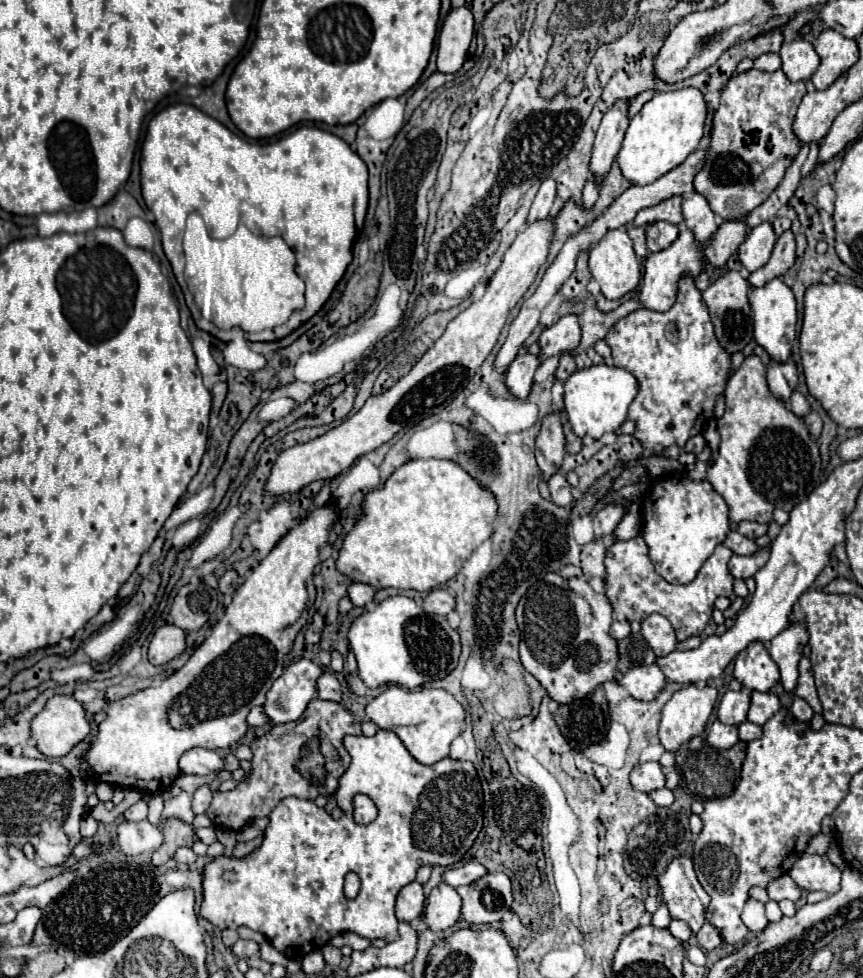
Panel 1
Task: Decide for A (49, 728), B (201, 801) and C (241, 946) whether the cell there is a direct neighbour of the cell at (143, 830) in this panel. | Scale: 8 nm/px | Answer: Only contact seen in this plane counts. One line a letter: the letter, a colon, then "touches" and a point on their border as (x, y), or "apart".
A: apart
B: apart
C: apart

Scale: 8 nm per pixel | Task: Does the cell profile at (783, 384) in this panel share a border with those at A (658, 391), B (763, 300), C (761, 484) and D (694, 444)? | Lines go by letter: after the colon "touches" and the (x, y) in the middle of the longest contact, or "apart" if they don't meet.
A: apart
B: touches (780, 361)
C: touches (769, 386)
D: apart

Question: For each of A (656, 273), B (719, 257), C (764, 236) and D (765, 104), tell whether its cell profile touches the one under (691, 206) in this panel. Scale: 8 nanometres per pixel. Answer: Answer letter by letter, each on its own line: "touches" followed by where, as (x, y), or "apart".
A: touches (693, 235)
B: touches (712, 235)
C: apart
D: touches (706, 200)

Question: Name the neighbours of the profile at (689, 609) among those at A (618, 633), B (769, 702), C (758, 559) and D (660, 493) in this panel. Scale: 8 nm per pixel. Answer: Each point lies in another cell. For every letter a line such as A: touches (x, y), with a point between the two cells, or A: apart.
A: touches (622, 619)
B: apart
C: touches (728, 567)
D: touches (662, 575)

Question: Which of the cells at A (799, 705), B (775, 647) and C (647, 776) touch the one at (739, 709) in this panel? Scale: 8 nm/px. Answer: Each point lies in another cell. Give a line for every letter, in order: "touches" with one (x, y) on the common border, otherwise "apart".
A: apart
B: apart
C: apart

